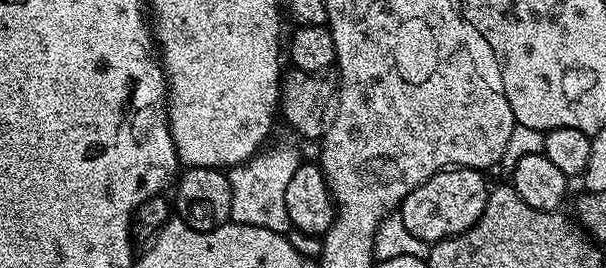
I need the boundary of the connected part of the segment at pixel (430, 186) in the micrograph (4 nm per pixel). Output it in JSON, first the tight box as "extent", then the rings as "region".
{"extent":[400,167,488,245],"region":[[[457,167],[445,169],[428,178],[402,200],[400,215],[404,226],[408,226],[416,238],[425,240],[429,245],[468,230],[477,222],[480,214],[484,214],[488,183],[482,176],[485,175],[477,168]]]}

